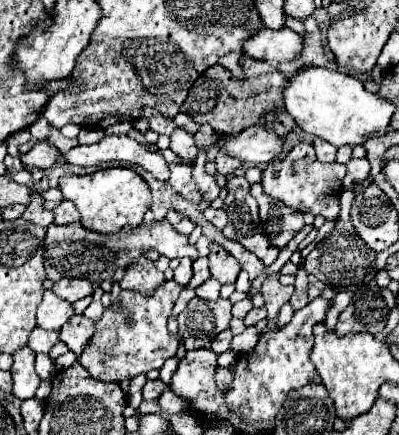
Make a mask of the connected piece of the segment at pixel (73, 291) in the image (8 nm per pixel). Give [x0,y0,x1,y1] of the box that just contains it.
[51,279,93,303]

